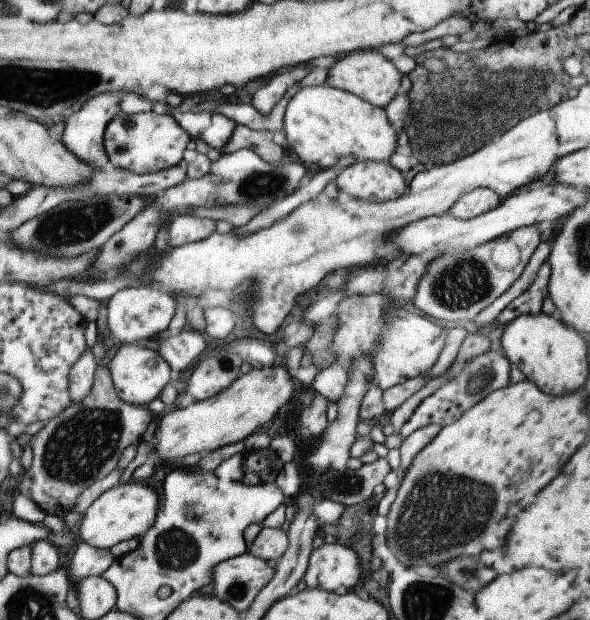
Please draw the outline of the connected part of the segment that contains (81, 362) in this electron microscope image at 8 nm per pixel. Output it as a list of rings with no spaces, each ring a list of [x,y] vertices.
[[[86,348],[69,373],[69,390],[73,403],[82,403],[91,393],[99,361],[92,348]]]

